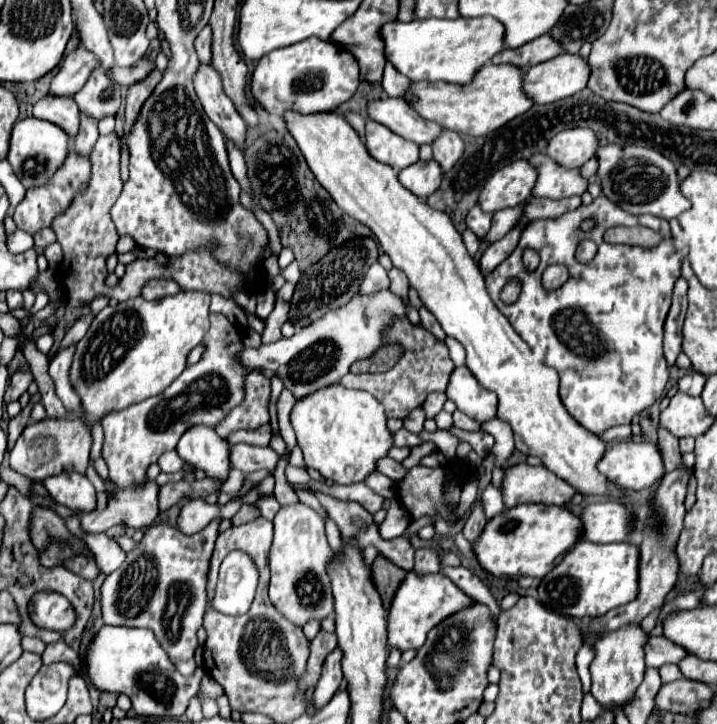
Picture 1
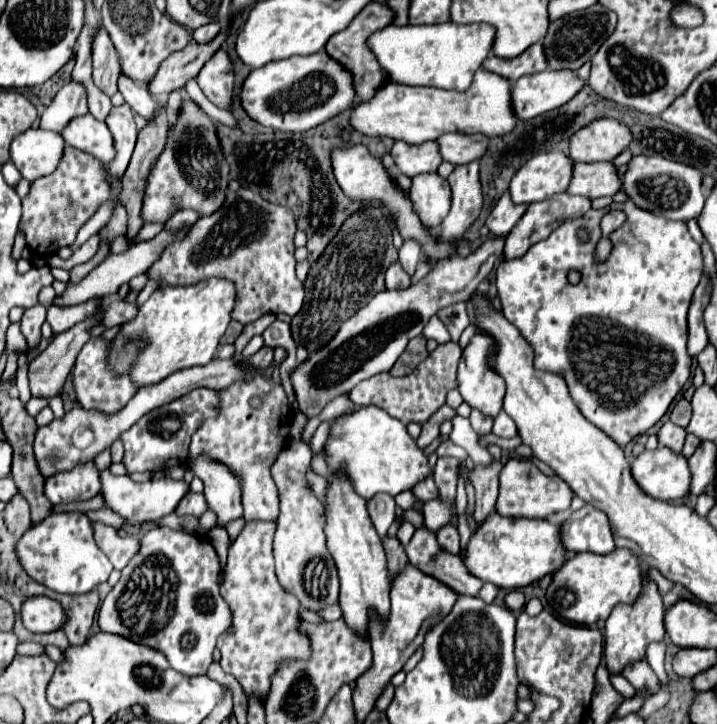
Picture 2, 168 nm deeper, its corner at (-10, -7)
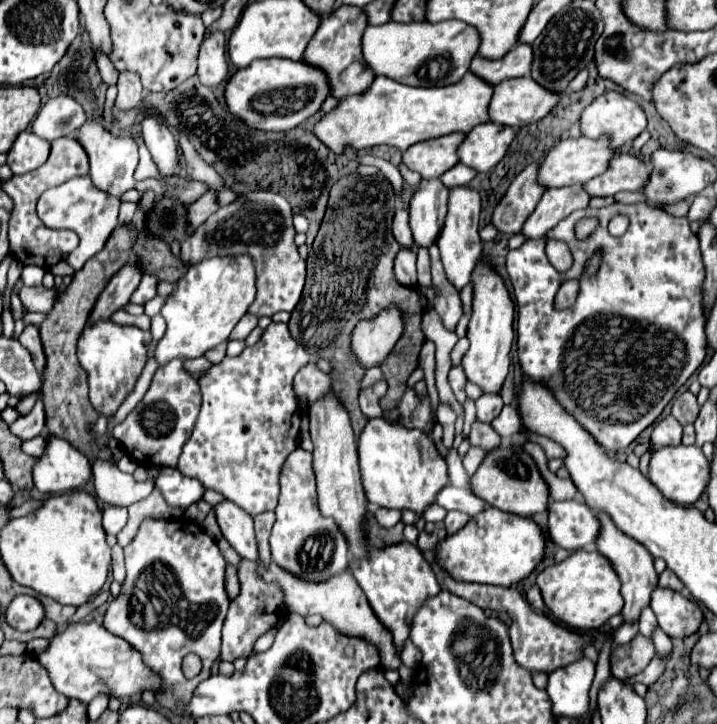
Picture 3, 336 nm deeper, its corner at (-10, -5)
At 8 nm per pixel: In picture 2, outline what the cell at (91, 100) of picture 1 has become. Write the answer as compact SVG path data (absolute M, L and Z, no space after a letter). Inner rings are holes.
M101 27L99 33L95 33L95 39L91 43L91 53L93 53L93 79L95 85L99 87L99 81L107 81L107 85L103 87L103 91L107 95L113 95L117 91L117 81L119 79L119 57L117 51L111 43L111 37L107 35L107 31Z

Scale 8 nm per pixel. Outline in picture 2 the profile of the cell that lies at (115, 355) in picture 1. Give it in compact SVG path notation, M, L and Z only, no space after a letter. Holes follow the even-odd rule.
M211 277L195 285L165 285L157 289L141 305L139 315L133 321L123 323L123 331L113 339L111 365L119 371L129 371L131 379L139 387L159 383L171 373L187 367L207 365L231 321L235 297L235 283L219 277ZM133 337L145 337L149 345L137 353Z

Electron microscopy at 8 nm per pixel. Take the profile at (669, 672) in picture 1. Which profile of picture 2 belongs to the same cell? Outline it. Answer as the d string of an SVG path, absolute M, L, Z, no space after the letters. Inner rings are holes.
M665 641L651 643L651 647L647 647L647 661L649 661L651 669L657 673L659 681L663 685L667 685L667 673L663 669L663 663L665 663Z

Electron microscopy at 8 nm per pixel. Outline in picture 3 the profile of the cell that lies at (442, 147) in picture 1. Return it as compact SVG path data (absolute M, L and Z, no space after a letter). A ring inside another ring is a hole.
M465 185L449 187L449 211L447 211L443 231L437 239L437 245L441 249L441 259L445 265L447 279L453 283L457 291L461 291L471 281L471 273L481 259L481 239L477 233L479 213L481 213L481 197L477 189L465 187Z

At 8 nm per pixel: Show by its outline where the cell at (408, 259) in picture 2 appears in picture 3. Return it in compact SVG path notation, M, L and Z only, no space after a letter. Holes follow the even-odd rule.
M399 209L395 213L395 219L393 219L393 233L395 233L395 239L401 247L405 249L413 249L415 247L415 239L413 239L413 233L409 229L409 213L407 209Z

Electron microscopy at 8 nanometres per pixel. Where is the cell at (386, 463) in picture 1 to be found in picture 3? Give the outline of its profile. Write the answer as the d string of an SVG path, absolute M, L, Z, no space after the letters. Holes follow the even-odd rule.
M457 487L441 491L435 503L447 511L465 511L469 515L477 515L479 511L485 509L485 503L479 497L471 495L469 489L457 489Z

